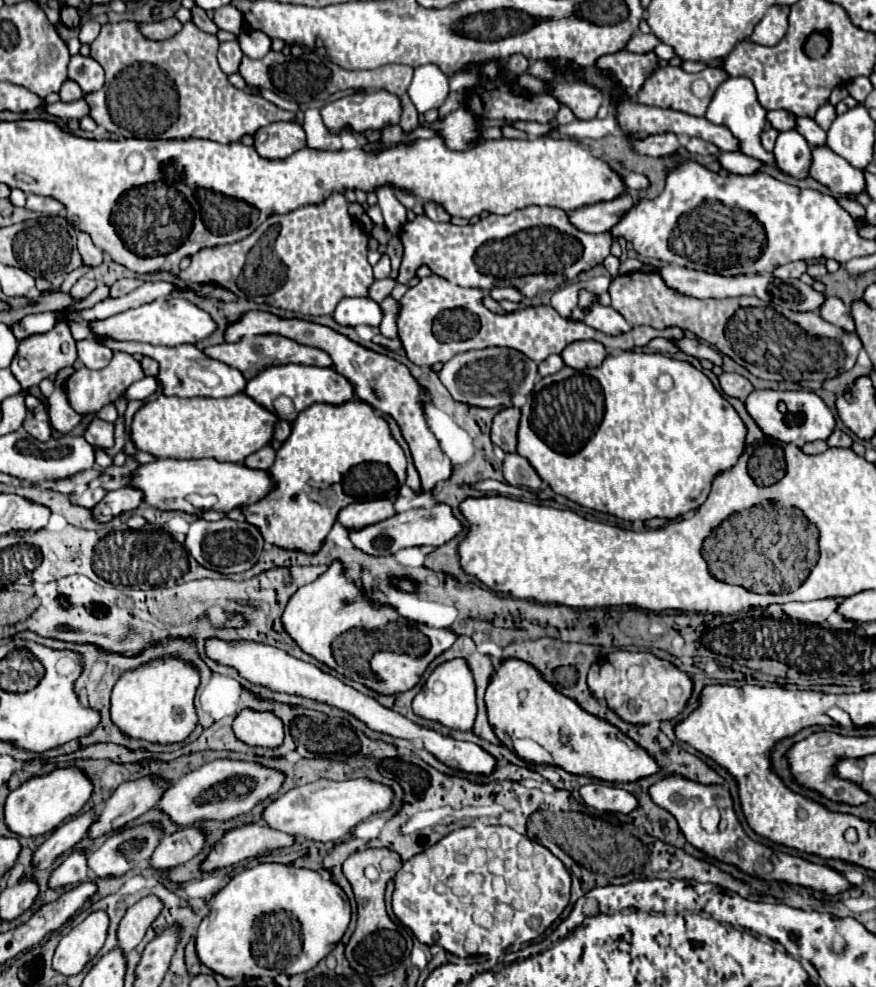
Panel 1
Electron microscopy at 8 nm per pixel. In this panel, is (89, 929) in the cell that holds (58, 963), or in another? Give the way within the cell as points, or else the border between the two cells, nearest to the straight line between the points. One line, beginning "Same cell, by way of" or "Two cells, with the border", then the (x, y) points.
Same cell, by way of (59, 964)

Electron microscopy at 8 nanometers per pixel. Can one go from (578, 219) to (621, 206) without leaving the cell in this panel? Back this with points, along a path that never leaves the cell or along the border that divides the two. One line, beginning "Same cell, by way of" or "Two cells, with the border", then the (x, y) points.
Same cell, by way of (600, 213)

